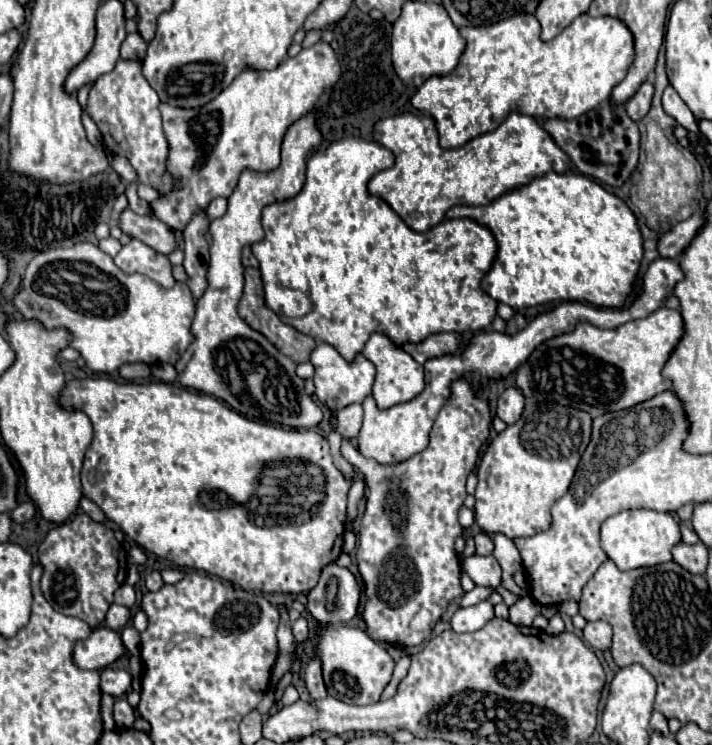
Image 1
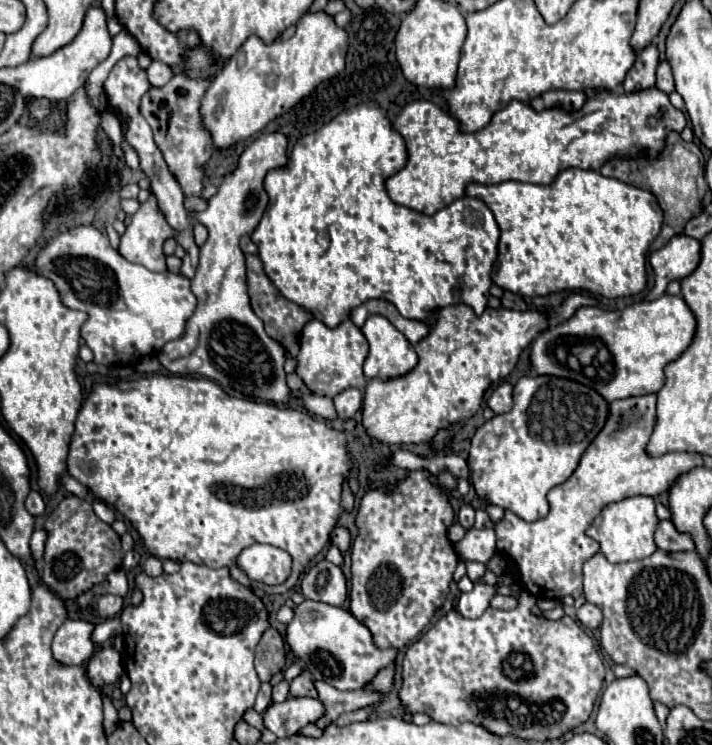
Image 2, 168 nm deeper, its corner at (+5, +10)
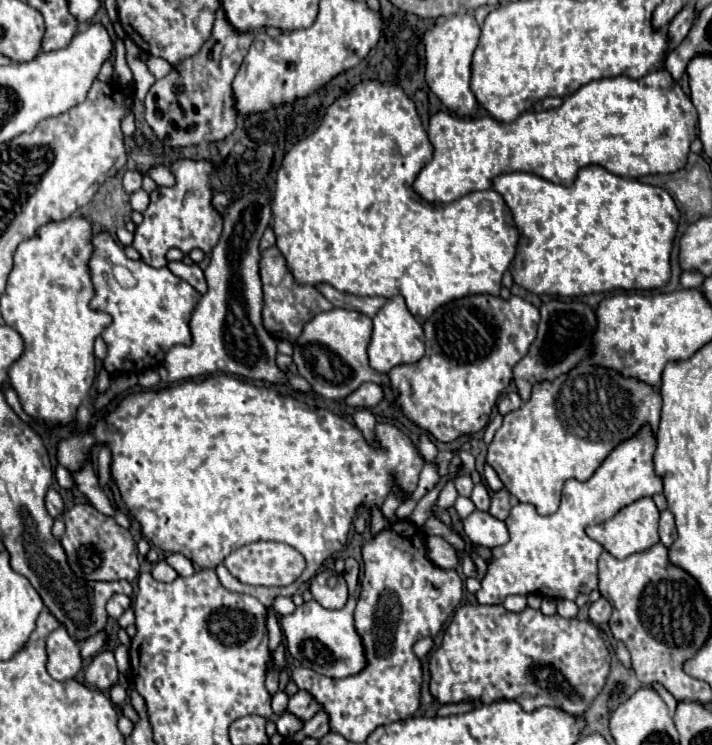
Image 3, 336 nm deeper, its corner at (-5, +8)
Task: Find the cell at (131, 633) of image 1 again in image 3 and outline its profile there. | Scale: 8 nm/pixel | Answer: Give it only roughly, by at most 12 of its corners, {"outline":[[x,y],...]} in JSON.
{"outline":[[106,632],[88,638],[80,648],[82,660],[92,658],[106,642]]}

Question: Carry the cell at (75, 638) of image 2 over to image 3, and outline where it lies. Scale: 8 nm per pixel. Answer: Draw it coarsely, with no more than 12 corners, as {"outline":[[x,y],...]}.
{"outline":[[62,626],[48,634],[46,668],[70,680],[82,668],[80,644]]}

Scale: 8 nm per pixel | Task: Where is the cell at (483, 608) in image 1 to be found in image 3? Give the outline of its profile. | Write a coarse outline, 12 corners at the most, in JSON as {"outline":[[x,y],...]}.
{"outline":[[644,426],[560,508],[516,504],[480,604],[598,588],[588,524],[662,492]]}

